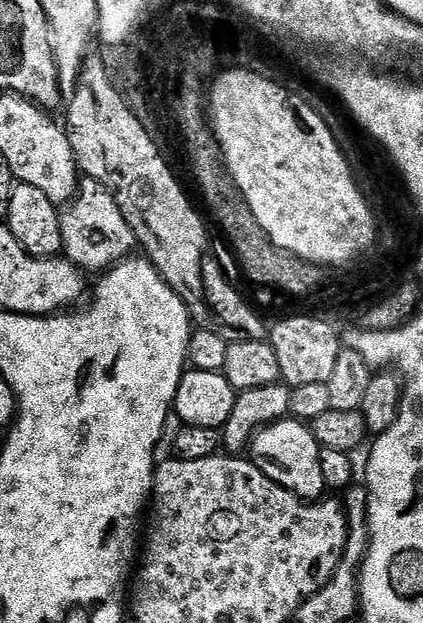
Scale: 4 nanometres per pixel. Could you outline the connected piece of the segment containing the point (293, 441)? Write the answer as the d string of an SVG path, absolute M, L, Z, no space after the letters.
M285 417L255 431L254 440L248 448L249 458L272 481L276 481L293 495L307 501L318 501L327 494L320 463L322 448L318 446L313 430L302 420Z

